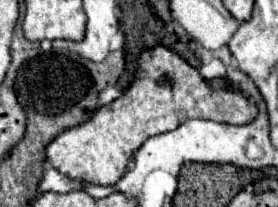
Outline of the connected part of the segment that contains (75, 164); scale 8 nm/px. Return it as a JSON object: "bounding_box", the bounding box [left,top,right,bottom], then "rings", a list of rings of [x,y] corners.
{"bounding_box":[45,45,257,185],"rings":[[[157,45],[141,53],[139,75],[119,99],[95,111],[87,123],[63,131],[47,145],[45,153],[47,163],[71,179],[93,185],[115,185],[125,175],[135,151],[153,135],[173,131],[187,119],[213,119],[219,123],[247,125],[255,117],[257,105],[245,99],[239,91],[233,91],[229,81],[207,81],[175,51]]]}

